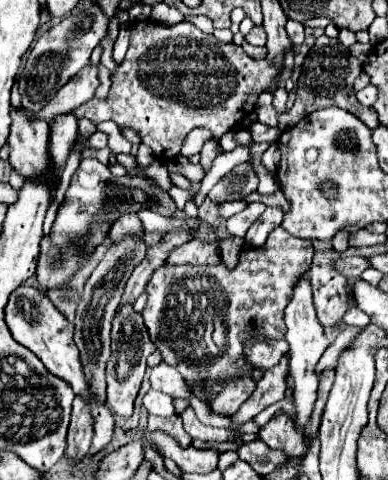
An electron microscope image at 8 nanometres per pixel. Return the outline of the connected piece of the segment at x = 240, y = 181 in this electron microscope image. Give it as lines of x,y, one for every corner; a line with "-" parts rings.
249,164
235,168
231,174
225,174
209,192
209,198
215,204
221,202
233,202
233,200
243,200
251,192
257,190
257,174

